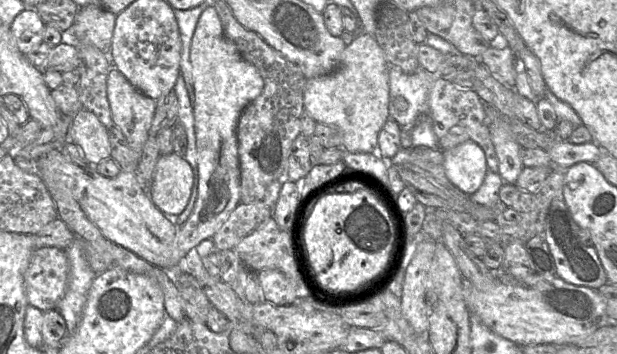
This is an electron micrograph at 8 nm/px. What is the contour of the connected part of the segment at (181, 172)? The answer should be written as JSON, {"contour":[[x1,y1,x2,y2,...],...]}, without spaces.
{"contour":[[175,153,162,155,155,168,148,194,168,216,180,215,192,194,194,175,190,164]]}

